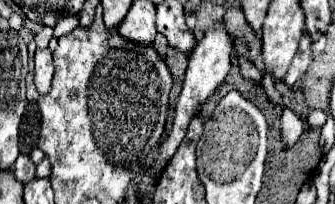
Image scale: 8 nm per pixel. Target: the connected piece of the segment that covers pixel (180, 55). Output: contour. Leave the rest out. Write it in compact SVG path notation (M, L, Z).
M170 46L168 52L166 52L164 62L168 64L170 74L172 74L172 80L174 80L172 90L170 90L170 108L174 108L174 104L176 104L176 96L180 94L180 84L182 84L182 80L184 80L184 72L186 72L188 58L186 58L184 52L180 52L180 50L176 50L176 48Z

